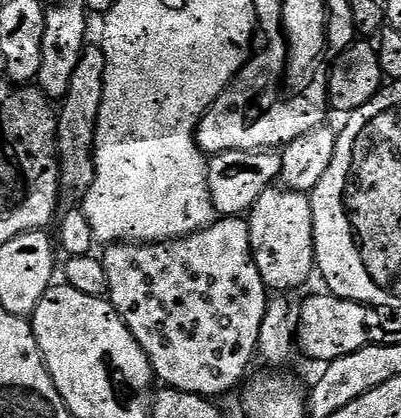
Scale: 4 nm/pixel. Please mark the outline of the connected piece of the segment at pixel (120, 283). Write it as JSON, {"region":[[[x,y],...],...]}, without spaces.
{"region":[[[219,218],[214,221],[211,227],[203,228],[199,232],[192,232],[190,236],[182,236],[179,240],[171,240],[167,244],[110,244],[104,249],[104,252],[103,259],[109,283],[107,299],[131,330],[135,342],[139,342],[139,346],[143,346],[143,350],[149,356],[149,361],[153,367],[153,375],[162,385],[178,388],[191,394],[218,398],[217,396],[223,395],[224,392],[231,391],[237,383],[240,385],[250,375],[249,363],[252,362],[253,356],[255,360],[258,355],[257,343],[267,307],[267,289],[253,261],[248,219]]]}

